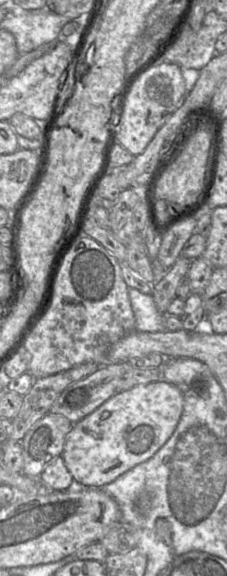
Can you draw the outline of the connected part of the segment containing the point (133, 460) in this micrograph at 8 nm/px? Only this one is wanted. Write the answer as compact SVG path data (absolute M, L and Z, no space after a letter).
M165 380L117 392L94 412L75 423L66 437L61 457L75 483L81 487L101 488L150 459L174 433L182 416L183 405L184 393Z

